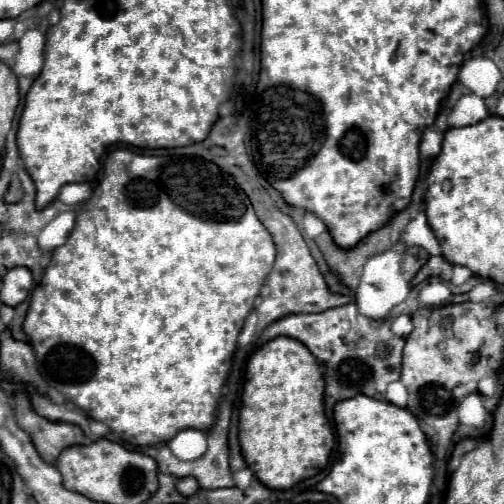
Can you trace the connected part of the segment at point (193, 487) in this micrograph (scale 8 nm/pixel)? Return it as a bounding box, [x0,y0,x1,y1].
[176,477,198,495]

